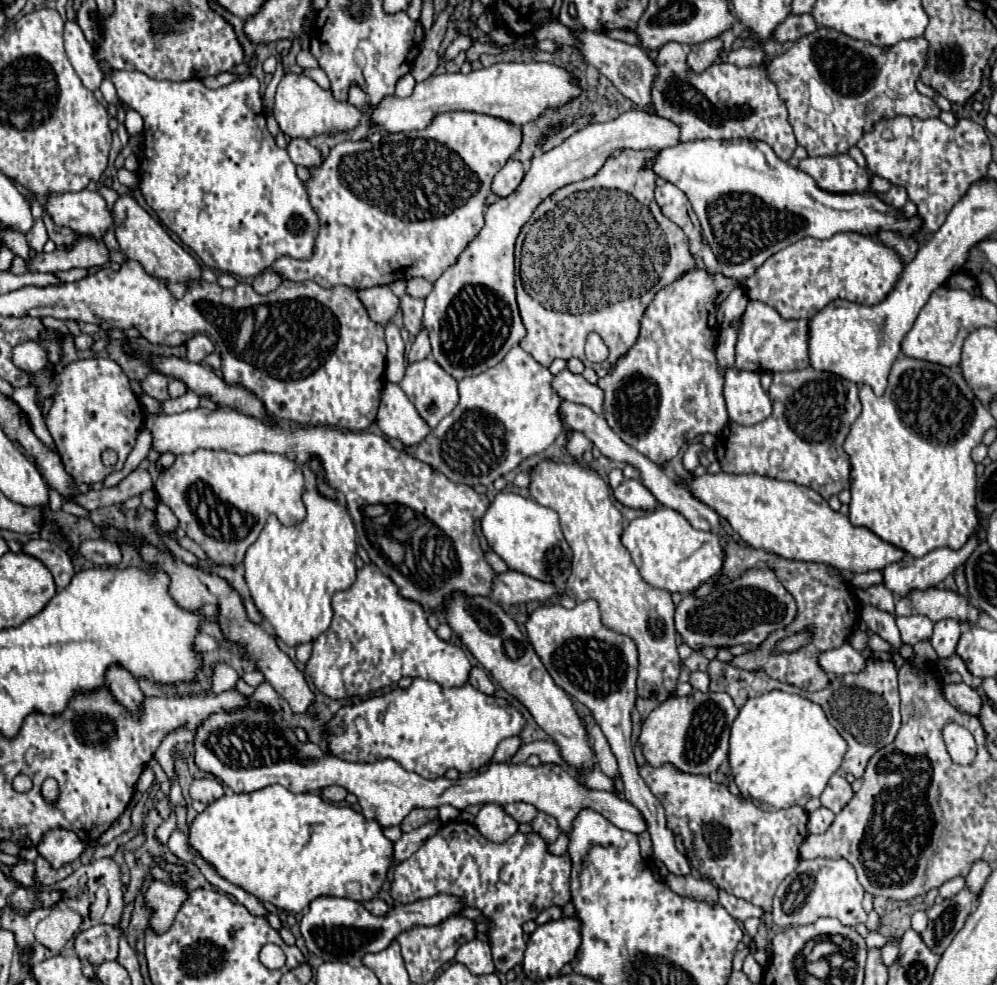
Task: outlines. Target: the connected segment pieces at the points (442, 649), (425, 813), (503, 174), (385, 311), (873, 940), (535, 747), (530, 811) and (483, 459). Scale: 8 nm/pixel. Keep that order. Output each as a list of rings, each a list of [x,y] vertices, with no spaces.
[[[368,562],[358,570],[358,578],[348,590],[334,594],[332,608],[332,624],[322,636],[314,640],[312,654],[306,662],[306,674],[312,678],[316,690],[326,694],[328,698],[344,700],[352,696],[366,696],[370,692],[396,684],[402,676],[432,680],[446,688],[462,686],[468,682],[472,664],[468,662],[464,650],[446,640],[440,640],[436,632],[428,626],[424,610],[420,610],[416,602],[400,598],[400,590],[396,590],[396,584],[390,578],[384,578],[384,574],[380,574],[380,568],[374,562]]]
[[[412,810],[406,818],[404,818],[404,822],[400,824],[400,830],[402,832],[412,832],[414,828],[420,828],[420,826],[424,826],[426,822],[430,822],[430,820],[436,820],[438,818],[438,810]]]
[[[510,158],[504,168],[494,176],[494,182],[492,182],[492,192],[496,192],[500,198],[512,194],[518,184],[522,182],[524,178],[524,164],[516,158]]]
[[[374,286],[374,288],[360,290],[358,296],[360,296],[362,304],[366,306],[368,316],[382,326],[386,326],[394,318],[394,314],[398,312],[398,306],[400,306],[398,296],[388,286]]]
[[[869,932],[865,940],[867,945],[867,950],[870,950],[872,948],[881,948],[886,943],[891,941],[895,941],[899,943],[900,938],[897,937],[886,938],[883,935],[881,935],[879,932]]]
[[[528,742],[528,744],[522,744],[518,748],[518,752],[512,756],[512,762],[518,764],[518,762],[524,762],[528,756],[540,756],[542,762],[548,762],[548,764],[560,764],[566,768],[562,756],[560,756],[560,750],[554,742]]]
[[[526,802],[506,804],[506,806],[504,806],[504,810],[506,810],[514,820],[518,820],[518,822],[526,822],[526,824],[530,824],[530,822],[532,822],[532,818],[536,818],[536,814],[538,814],[536,806],[526,804]]]
[[[514,346],[494,368],[488,368],[484,374],[468,376],[458,382],[460,402],[458,406],[416,446],[404,446],[408,454],[430,464],[436,472],[444,474],[448,480],[466,486],[488,486],[496,478],[512,472],[524,460],[542,454],[564,430],[564,418],[560,414],[562,398],[552,388],[554,374],[546,366],[540,366],[526,350]]]

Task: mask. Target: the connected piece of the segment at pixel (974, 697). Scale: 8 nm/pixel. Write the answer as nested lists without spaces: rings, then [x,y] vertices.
[[[964,682],[960,684],[942,684],[942,694],[944,698],[948,698],[948,702],[966,712],[966,714],[972,714],[972,716],[978,716],[980,714],[980,696],[974,688],[966,686]]]

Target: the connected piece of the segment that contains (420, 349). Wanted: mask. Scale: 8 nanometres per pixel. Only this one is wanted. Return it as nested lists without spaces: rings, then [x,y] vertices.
[[[420,330],[420,334],[416,336],[410,352],[408,352],[408,362],[418,362],[424,360],[430,354],[430,340],[428,340],[428,332]]]

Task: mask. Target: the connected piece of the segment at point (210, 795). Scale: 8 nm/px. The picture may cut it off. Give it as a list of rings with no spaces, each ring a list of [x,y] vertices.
[[[200,778],[200,780],[194,780],[192,786],[190,786],[192,800],[200,800],[204,804],[212,804],[222,794],[224,794],[222,784],[218,780],[214,780],[214,778]]]

